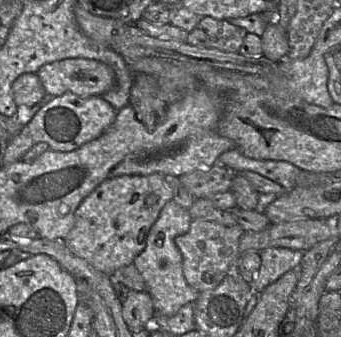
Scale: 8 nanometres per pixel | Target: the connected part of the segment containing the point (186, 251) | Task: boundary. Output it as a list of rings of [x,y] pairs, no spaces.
[[[193,219],[188,232],[175,238],[175,244],[182,255],[182,271],[187,284],[199,293],[217,287],[238,256],[239,242],[244,232],[239,224],[224,226]]]

